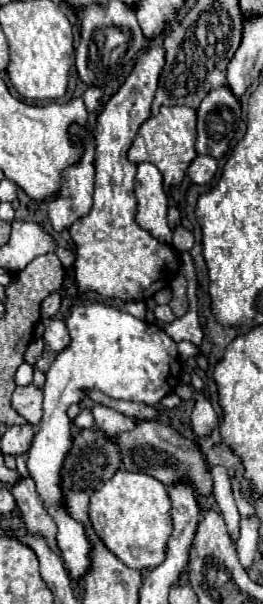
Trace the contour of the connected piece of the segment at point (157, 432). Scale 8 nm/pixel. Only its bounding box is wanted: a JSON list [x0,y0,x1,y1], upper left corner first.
[116,420,214,496]

